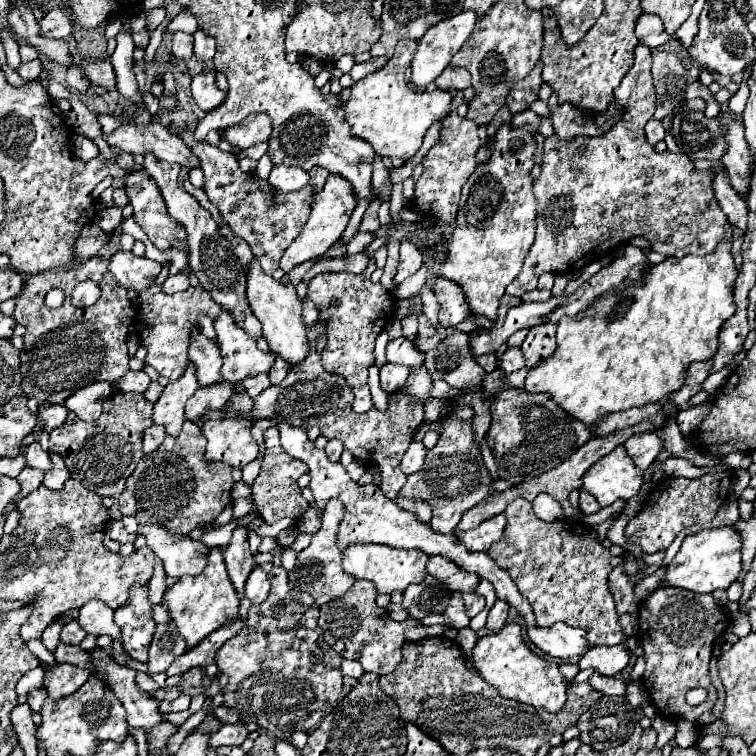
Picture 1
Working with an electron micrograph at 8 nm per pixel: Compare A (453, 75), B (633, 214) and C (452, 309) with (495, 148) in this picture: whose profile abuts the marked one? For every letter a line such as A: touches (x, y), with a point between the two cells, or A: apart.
A: apart
B: touches (534, 236)
C: touches (462, 290)

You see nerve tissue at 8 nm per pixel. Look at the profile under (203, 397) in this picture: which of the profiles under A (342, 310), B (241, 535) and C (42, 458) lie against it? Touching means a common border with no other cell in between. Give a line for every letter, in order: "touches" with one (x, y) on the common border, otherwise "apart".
A: apart
B: apart
C: apart

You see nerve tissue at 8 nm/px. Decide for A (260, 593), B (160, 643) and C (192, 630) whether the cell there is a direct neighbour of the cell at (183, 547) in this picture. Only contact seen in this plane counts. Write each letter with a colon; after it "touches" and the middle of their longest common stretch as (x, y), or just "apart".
A: apart
B: apart
C: touches (202, 569)

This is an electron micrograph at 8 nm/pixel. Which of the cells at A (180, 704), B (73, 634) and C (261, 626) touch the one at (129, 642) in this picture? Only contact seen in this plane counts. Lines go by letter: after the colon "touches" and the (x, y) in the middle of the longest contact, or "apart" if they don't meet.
A: apart
B: apart
C: apart

